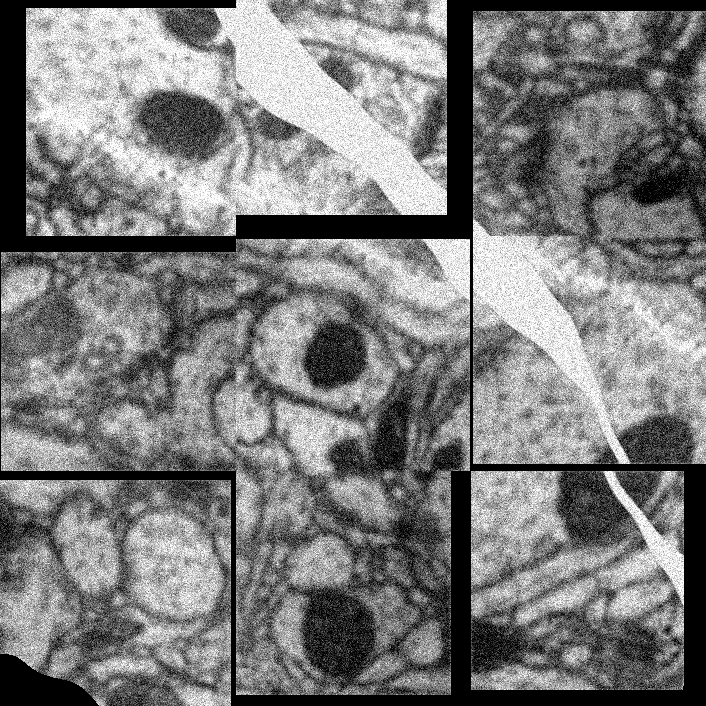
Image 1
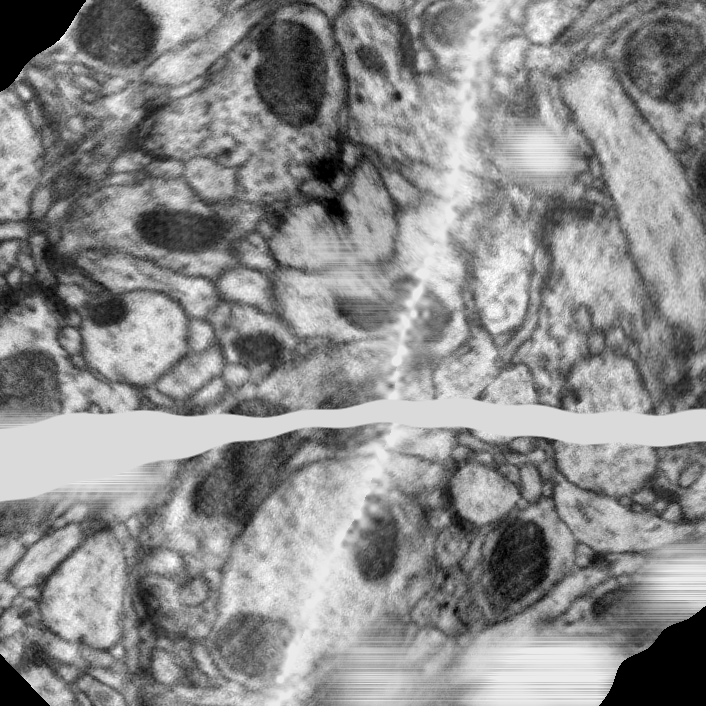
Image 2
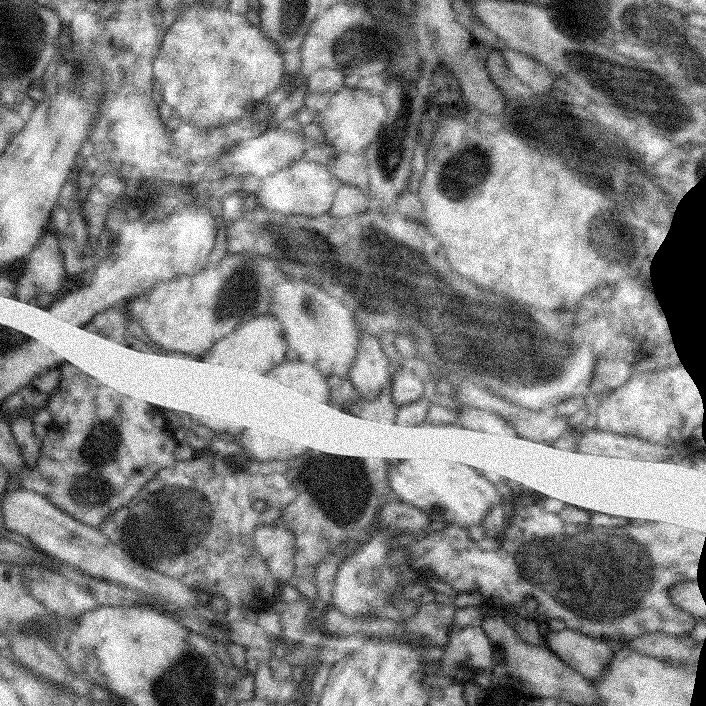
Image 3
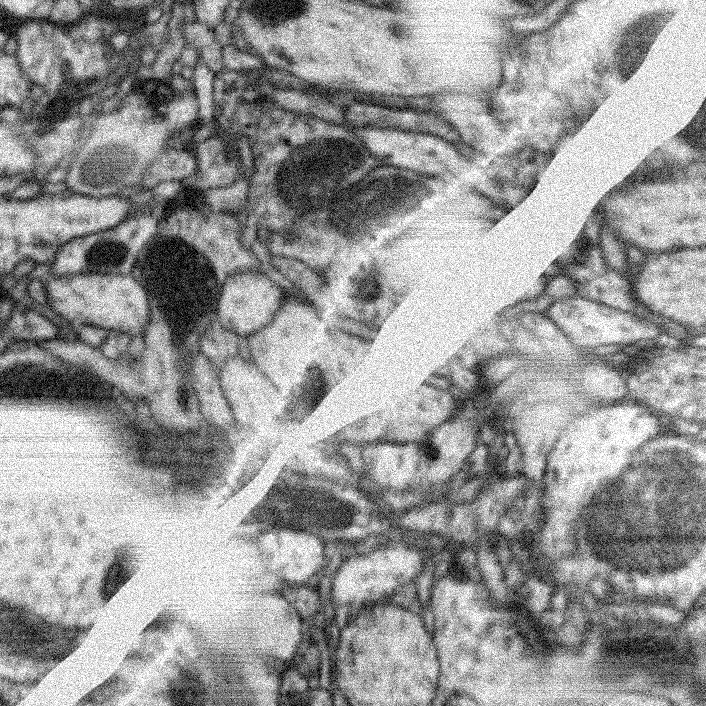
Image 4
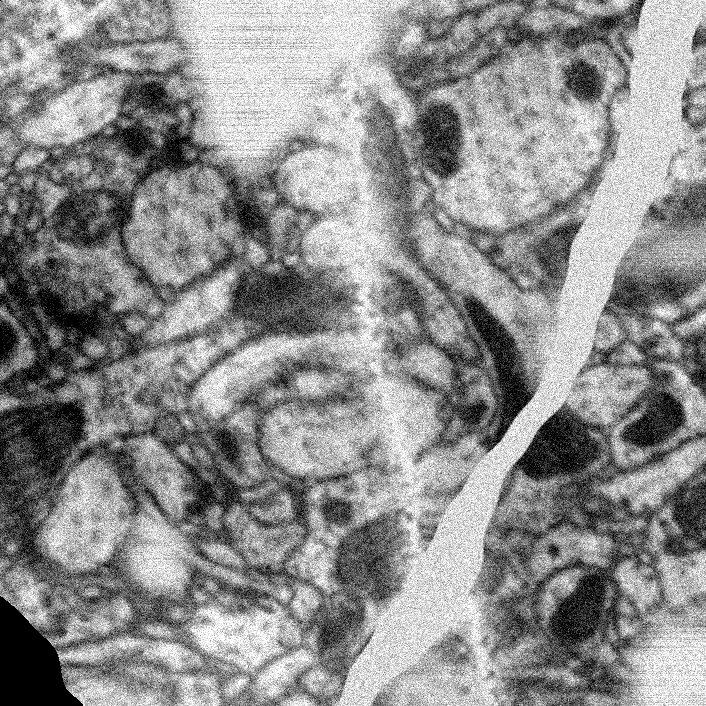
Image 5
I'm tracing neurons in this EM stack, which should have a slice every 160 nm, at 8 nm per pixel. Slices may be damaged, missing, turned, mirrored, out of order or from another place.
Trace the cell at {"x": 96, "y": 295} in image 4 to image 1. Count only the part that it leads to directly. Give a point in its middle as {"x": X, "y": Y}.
{"x": 655, "y": 215}

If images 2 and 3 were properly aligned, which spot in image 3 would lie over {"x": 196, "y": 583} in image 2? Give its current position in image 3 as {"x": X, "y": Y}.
{"x": 595, "y": 320}

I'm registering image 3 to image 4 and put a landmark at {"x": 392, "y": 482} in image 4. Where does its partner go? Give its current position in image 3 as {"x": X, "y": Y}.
{"x": 187, "y": 247}

